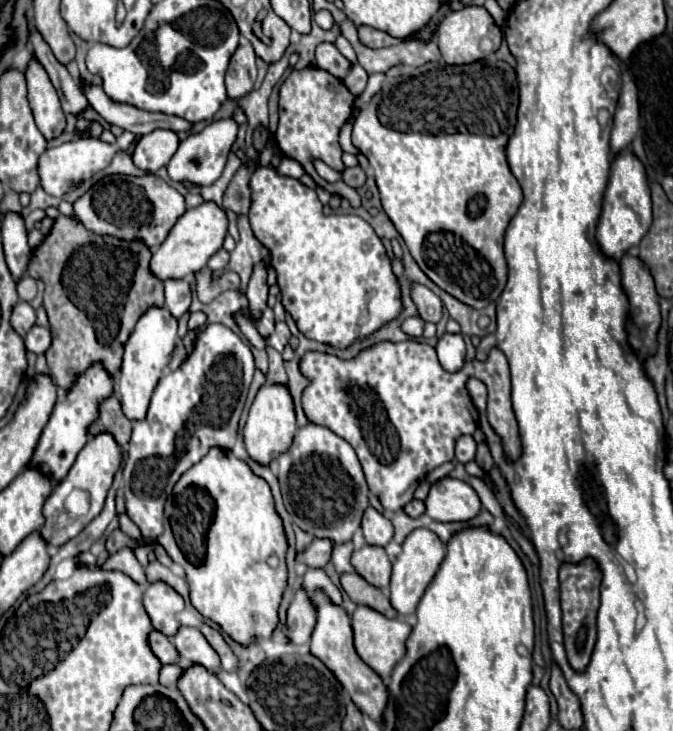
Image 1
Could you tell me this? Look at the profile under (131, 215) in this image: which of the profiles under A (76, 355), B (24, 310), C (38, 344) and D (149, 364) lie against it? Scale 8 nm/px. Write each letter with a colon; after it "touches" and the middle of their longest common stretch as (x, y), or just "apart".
A: touches (111, 235)
B: apart
C: apart
D: apart

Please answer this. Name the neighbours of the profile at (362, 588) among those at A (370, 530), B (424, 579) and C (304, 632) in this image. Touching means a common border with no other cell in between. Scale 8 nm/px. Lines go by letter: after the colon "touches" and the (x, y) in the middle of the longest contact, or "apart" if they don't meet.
A: apart
B: touches (393, 606)
C: apart

